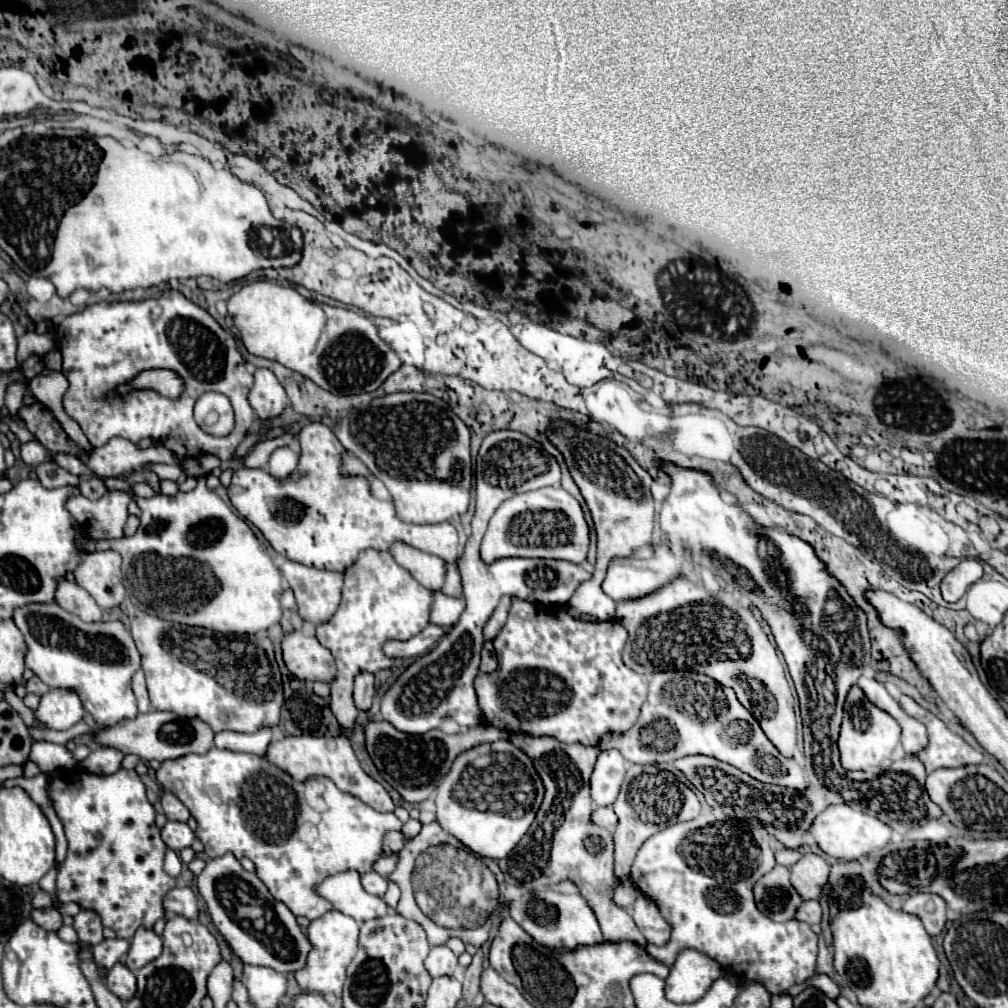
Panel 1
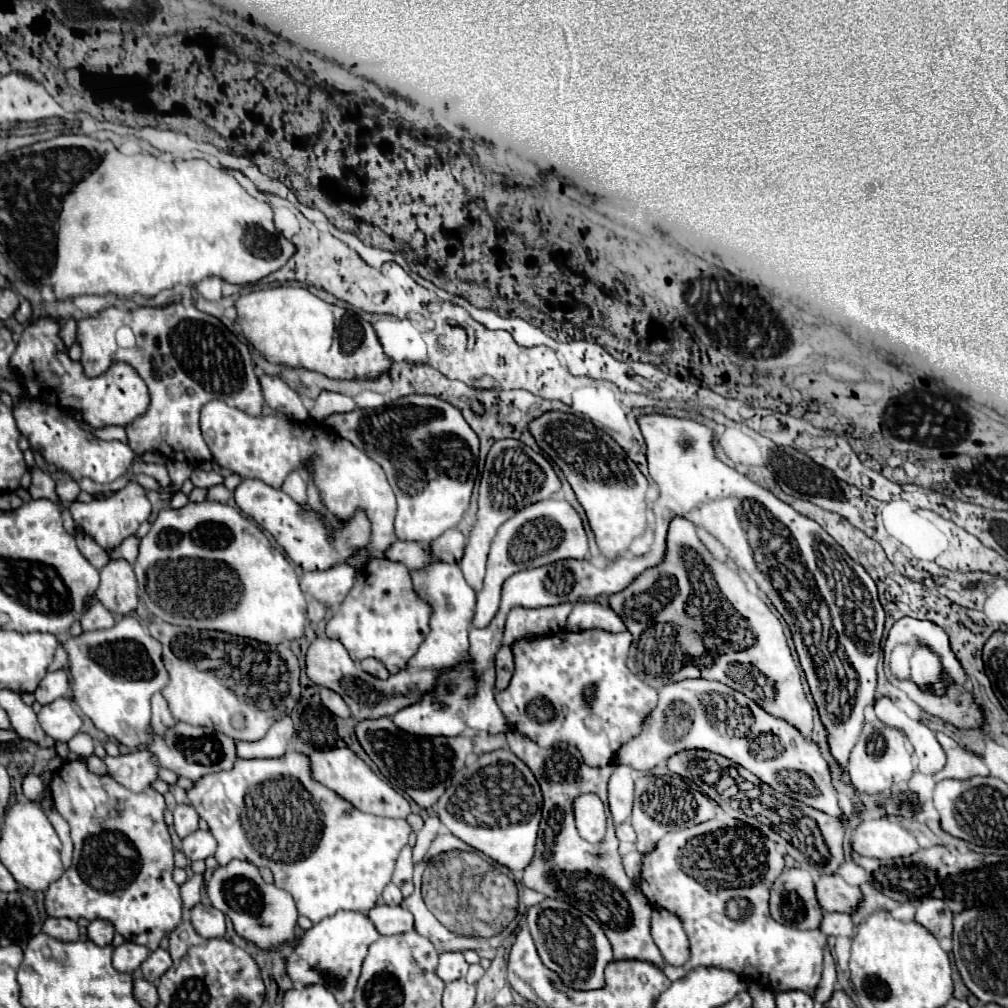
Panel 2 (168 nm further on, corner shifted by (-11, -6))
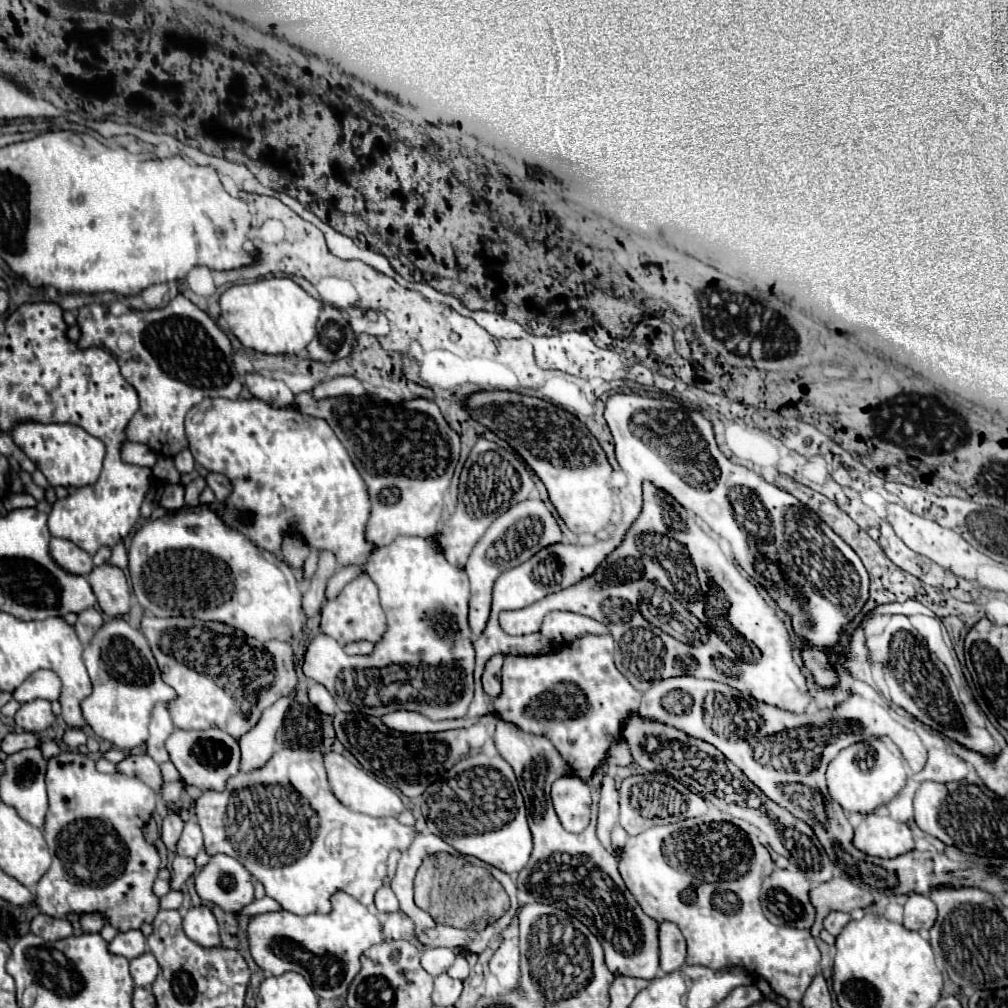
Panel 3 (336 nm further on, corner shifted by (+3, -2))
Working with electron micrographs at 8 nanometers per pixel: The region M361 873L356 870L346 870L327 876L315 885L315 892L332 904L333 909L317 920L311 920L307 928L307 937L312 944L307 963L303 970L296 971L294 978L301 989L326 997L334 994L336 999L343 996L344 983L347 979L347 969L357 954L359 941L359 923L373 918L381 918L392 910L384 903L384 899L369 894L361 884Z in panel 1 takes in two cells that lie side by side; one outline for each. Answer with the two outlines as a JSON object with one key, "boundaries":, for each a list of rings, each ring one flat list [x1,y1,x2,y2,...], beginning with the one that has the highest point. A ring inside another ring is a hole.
{"boundaries":[[[346,870,327,876,315,885,315,892,332,904,333,909,354,918,357,923,381,918,392,910,384,899,369,894,361,884,361,873]],[[332,909,317,920,311,920,306,933,310,944,312,944,312,951,308,954,305,968,296,971,294,978,304,992,314,992,326,997,330,997,329,994,334,994,336,999,340,999,343,996,348,966,352,963,354,955,357,954,359,923,354,918]]]}

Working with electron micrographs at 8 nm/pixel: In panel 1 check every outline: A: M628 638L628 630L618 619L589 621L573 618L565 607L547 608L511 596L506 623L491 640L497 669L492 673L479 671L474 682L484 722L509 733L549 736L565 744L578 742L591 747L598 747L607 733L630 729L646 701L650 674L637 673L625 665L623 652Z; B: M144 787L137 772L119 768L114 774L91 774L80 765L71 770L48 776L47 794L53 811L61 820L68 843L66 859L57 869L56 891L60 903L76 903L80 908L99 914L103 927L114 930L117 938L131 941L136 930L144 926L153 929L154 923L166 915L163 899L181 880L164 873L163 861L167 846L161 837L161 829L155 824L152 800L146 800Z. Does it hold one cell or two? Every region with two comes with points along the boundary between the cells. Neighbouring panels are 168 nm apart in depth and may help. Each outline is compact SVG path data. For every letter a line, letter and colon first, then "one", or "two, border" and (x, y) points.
A: one
B: one

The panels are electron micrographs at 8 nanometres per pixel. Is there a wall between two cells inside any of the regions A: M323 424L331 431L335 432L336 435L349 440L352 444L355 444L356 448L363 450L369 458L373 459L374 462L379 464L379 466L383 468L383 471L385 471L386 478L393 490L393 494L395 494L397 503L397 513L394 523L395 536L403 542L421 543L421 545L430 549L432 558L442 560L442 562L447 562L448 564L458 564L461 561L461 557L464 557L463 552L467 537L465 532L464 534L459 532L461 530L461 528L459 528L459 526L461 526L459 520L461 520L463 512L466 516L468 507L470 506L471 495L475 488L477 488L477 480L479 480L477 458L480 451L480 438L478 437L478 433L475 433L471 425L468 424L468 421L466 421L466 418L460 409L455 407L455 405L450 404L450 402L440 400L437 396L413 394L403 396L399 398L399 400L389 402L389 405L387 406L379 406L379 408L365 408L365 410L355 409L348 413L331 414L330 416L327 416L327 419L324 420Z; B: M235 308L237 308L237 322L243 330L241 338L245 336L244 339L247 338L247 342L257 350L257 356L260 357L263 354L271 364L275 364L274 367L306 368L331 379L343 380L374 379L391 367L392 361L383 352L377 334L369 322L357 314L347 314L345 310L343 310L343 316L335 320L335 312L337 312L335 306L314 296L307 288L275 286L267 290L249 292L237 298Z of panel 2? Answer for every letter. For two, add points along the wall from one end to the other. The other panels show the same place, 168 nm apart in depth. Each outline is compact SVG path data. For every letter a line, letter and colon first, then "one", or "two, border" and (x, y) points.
A: two, border (458, 527), (446, 529), (426, 547)
B: one

